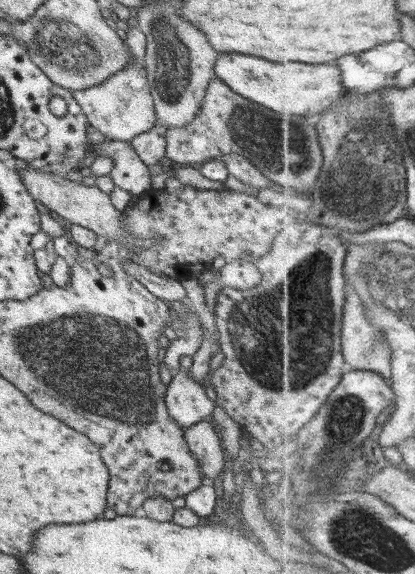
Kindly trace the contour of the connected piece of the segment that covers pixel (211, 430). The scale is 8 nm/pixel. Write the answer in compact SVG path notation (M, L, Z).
M207 418L186 426L183 436L188 449L200 464L199 470L203 477L214 478L222 470L224 458L222 454L218 427Z

